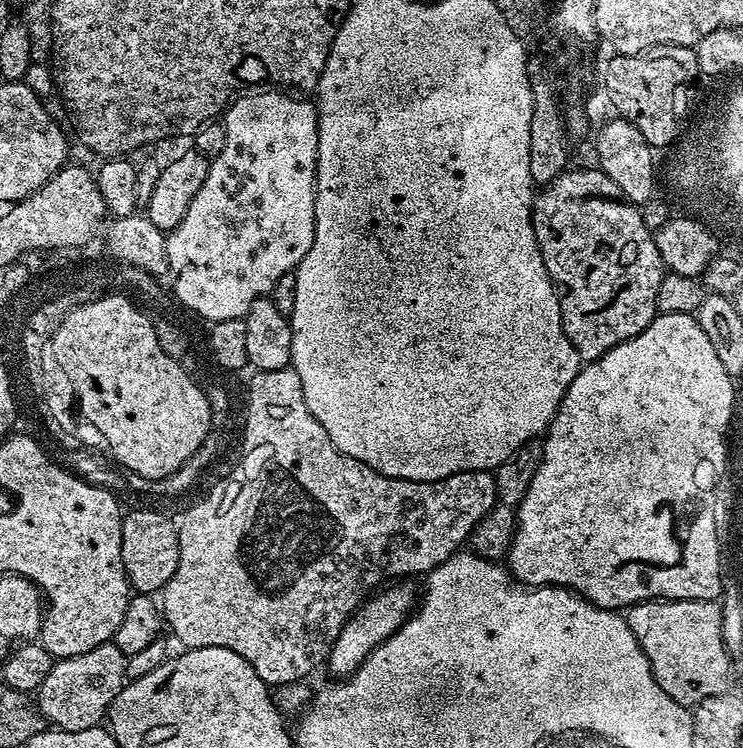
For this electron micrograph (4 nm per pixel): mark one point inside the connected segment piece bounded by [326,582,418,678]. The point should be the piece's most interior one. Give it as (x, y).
(383, 613)

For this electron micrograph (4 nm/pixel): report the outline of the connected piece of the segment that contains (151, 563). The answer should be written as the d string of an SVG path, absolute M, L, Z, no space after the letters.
M140 508L137 512L125 515L122 519L122 566L128 579L128 587L136 594L156 594L174 578L174 570L178 570L178 554L180 553L180 534L175 523L171 524L160 512L151 512L148 508Z

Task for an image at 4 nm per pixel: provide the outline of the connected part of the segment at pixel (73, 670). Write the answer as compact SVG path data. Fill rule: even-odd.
M109 642L86 654L57 659L34 700L49 725L62 732L77 732L97 727L103 721L100 719L109 715L112 703L125 683L126 658L115 642Z

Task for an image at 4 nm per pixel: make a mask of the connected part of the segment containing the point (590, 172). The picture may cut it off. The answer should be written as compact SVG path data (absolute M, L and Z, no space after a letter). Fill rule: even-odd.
M599 167L576 168L573 172L572 170L573 168L565 170L560 176L554 178L552 184L541 187L535 193L532 201L532 225L538 242L538 250L542 254L542 262L546 262L546 270L556 288L556 297L560 300L560 313L566 330L566 338L570 338L570 342L574 346L574 350L580 355L581 361L587 362L596 360L602 354L606 354L606 350L634 338L642 330L646 330L649 322L656 319L658 315L656 299L658 298L660 284L666 275L666 269L658 252L654 232L648 229L646 223L643 222L641 209L625 199L620 187L607 174L601 172Z

